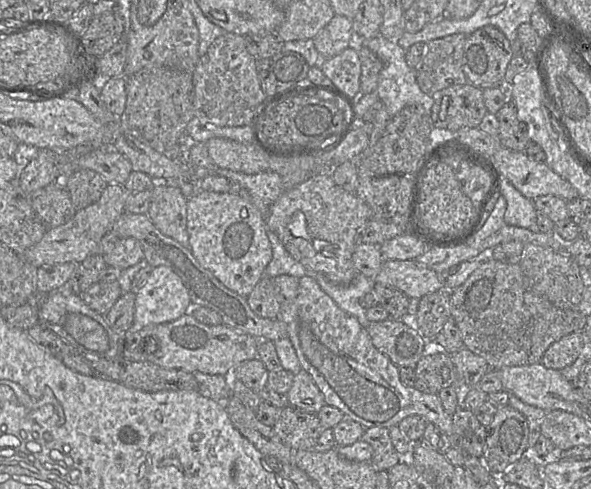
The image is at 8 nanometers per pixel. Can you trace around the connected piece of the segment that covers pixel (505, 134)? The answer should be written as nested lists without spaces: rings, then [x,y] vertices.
[[[513,100],[506,102],[495,116],[499,122],[497,138],[502,147],[523,152],[530,143],[530,139],[517,117]]]

